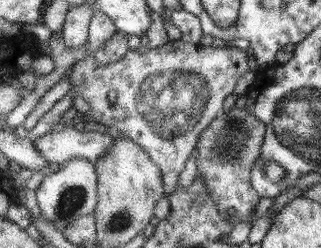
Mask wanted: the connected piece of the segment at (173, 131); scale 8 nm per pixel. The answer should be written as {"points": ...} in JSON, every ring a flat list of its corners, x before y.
{"points":[[182,39,172,40,162,46,152,48,146,54,137,50,128,50,120,60,104,66,96,64,93,54,78,60,64,75,72,91,82,97,92,109,93,120,105,126,116,127,125,133,131,141,149,156,161,171,164,194,174,193,178,176,183,171,186,161,192,156,202,130,220,114,224,101,232,94,238,79,250,70,246,51,236,47,216,48,187,42]]}

